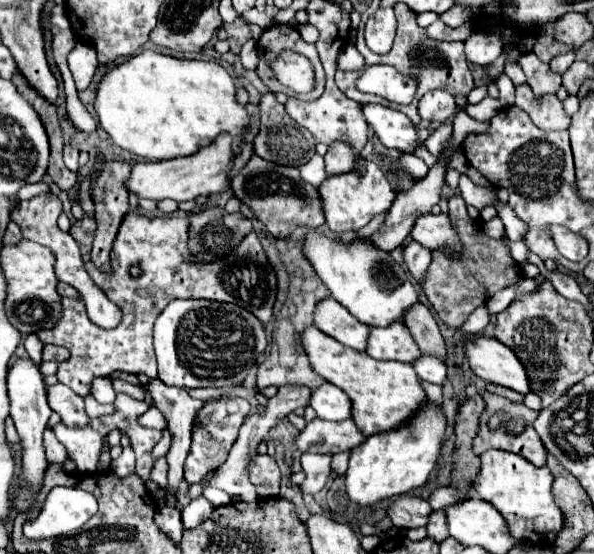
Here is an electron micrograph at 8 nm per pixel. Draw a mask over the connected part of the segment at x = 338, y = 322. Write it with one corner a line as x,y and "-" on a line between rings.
327,299
325,303
317,305
315,311
315,327
321,329
325,335
337,339
339,343
357,349
367,351
367,337
369,327
359,323
341,303
335,299

